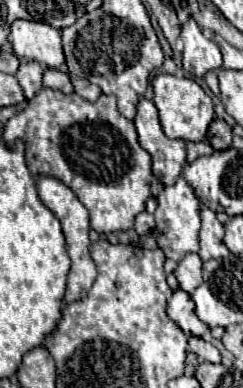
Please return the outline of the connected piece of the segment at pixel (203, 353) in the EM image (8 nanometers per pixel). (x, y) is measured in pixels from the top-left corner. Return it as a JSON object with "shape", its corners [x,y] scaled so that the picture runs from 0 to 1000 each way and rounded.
{"shape":[[[782,871],[774,876],[782,902],[815,918],[815,933],[872,933],[872,938],[905,938],[905,907],[889,892],[872,892],[864,881],[840,881],[831,871]]]}

